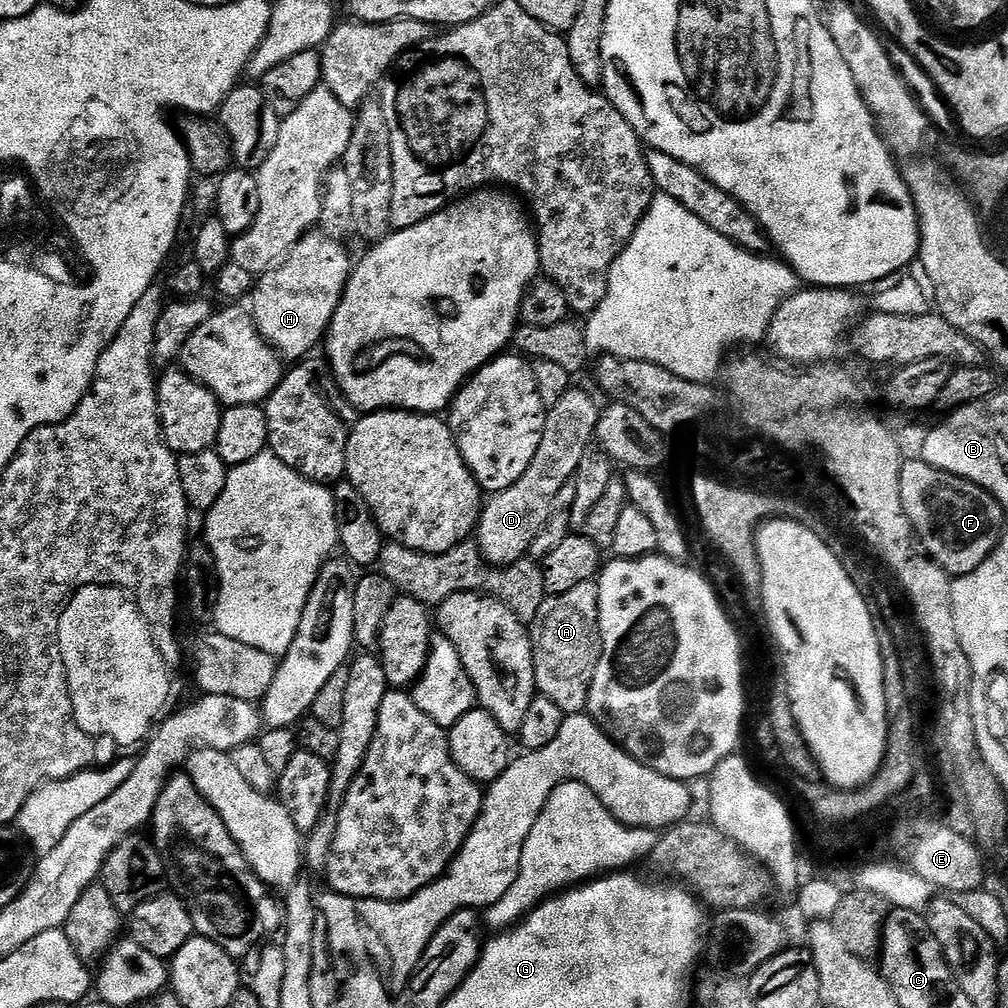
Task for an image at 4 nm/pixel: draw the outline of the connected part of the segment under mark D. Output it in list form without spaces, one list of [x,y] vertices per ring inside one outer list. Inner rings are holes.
[[[579,386],[569,388],[559,402],[554,402],[554,406],[547,409],[542,442],[538,442],[534,462],[530,462],[526,474],[522,474],[514,486],[491,493],[483,505],[474,536],[488,563],[507,568],[531,553],[534,538],[538,538],[538,534],[548,525],[558,494],[569,487],[578,470],[578,462],[582,462],[582,454],[588,452],[596,439],[601,411],[601,405],[596,405],[595,398]]]

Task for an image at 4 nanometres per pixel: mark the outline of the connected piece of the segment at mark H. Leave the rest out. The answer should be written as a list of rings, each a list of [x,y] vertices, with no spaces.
[[[313,230],[303,236],[291,252],[284,257],[282,263],[275,270],[263,273],[255,281],[250,297],[250,315],[256,328],[269,346],[280,353],[288,362],[299,362],[311,357],[316,347],[321,347],[322,341],[328,335],[328,327],[332,325],[334,314],[340,305],[342,294],[352,277],[354,260],[348,257],[345,245],[332,236],[326,236],[319,230]]]

